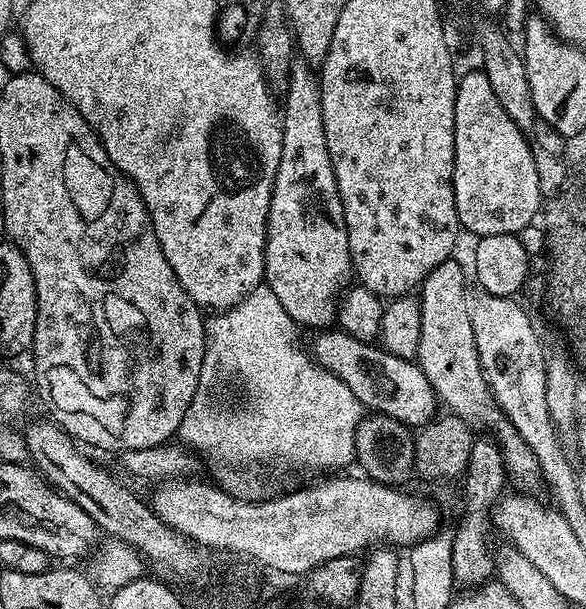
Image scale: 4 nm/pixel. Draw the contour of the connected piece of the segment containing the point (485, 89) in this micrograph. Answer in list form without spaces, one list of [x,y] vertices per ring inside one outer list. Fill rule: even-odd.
[[[482,71],[461,73],[455,95],[455,167],[453,168],[453,190],[457,223],[462,230],[474,233],[480,239],[487,235],[520,234],[533,221],[533,216],[543,209],[543,198],[536,170],[534,146],[529,146],[529,137],[511,121],[502,104],[496,99],[488,77]]]

